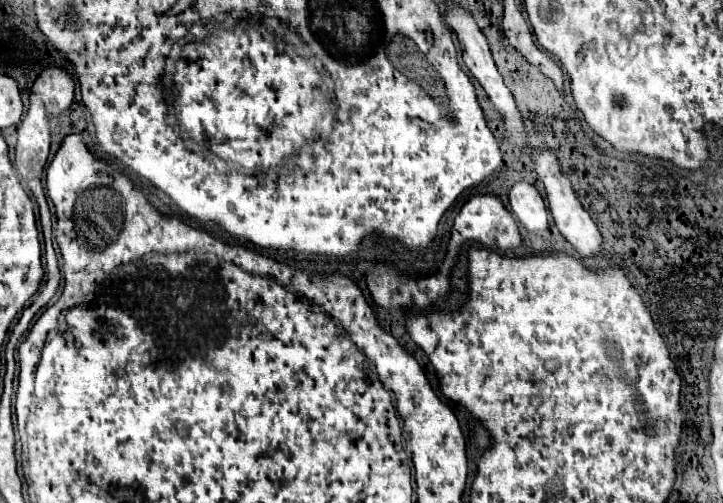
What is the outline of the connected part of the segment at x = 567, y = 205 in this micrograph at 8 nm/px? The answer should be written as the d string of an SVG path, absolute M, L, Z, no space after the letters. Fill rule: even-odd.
M534 149L534 163L536 163L536 171L546 187L546 195L548 195L548 203L550 203L550 213L554 217L554 223L556 227L560 229L560 233L566 237L566 241L584 257L584 259L596 259L602 251L604 251L604 237L602 233L598 231L598 227L594 225L590 213L582 207L582 203L578 201L570 181L566 175L562 175L560 171L560 165L558 165L558 159L550 153L550 151L544 151L544 153L538 153Z

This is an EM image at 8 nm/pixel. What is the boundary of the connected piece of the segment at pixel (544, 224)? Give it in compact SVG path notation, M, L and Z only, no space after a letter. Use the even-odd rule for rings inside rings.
M520 181L510 189L508 197L512 213L530 233L542 235L548 231L548 211L534 185Z

